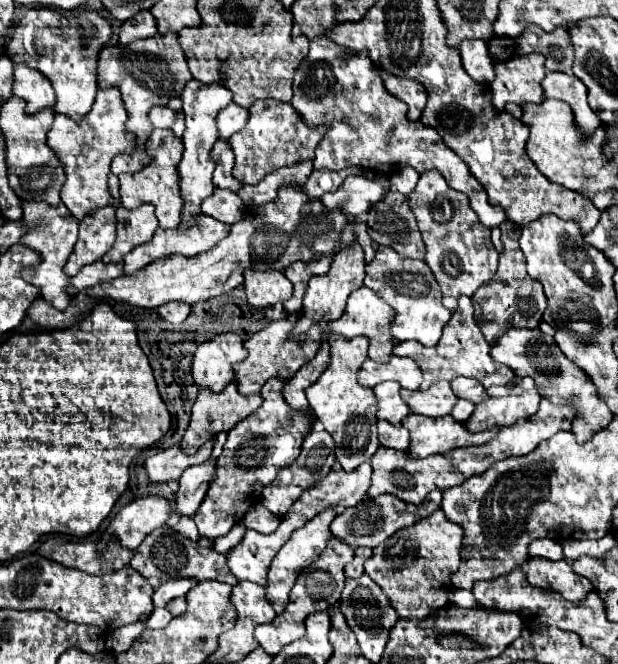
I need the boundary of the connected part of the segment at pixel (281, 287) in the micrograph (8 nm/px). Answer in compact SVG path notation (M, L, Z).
M244 272L244 290L248 296L248 304L254 308L272 308L284 306L286 298L292 294L290 280L284 278L282 272Z

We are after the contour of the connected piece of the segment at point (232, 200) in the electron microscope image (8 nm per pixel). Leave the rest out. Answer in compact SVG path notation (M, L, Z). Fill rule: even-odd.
M216 188L214 194L202 202L202 212L212 218L218 218L220 222L234 224L242 220L244 202L238 198L238 194Z

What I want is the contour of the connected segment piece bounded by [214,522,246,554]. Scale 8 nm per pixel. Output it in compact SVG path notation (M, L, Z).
M238 522L238 526L234 526L234 530L230 530L230 534L214 540L214 548L222 554L228 554L234 546L238 546L238 542L242 542L244 532L246 532L246 526L242 522Z

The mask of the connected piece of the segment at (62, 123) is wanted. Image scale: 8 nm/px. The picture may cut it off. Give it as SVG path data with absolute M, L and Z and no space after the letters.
M114 88L98 90L96 102L92 110L84 116L84 120L78 124L72 118L64 114L56 114L54 124L48 132L48 146L54 150L58 160L64 166L66 182L60 190L60 200L64 200L66 208L82 220L92 208L102 208L110 204L112 196L108 192L108 174L110 174L110 162L116 154L130 154L134 150L134 136L126 134L124 122L126 122L126 110L122 106L120 92Z

